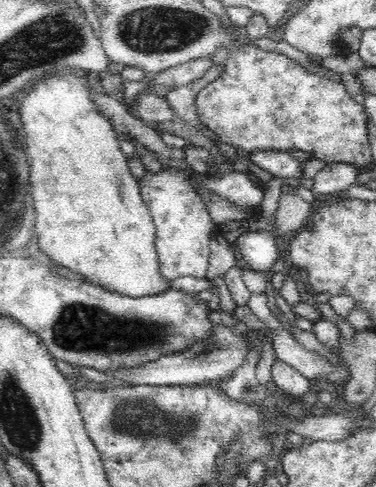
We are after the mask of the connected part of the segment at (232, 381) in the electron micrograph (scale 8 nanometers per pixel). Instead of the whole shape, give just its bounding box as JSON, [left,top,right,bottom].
[216,342,274,402]

